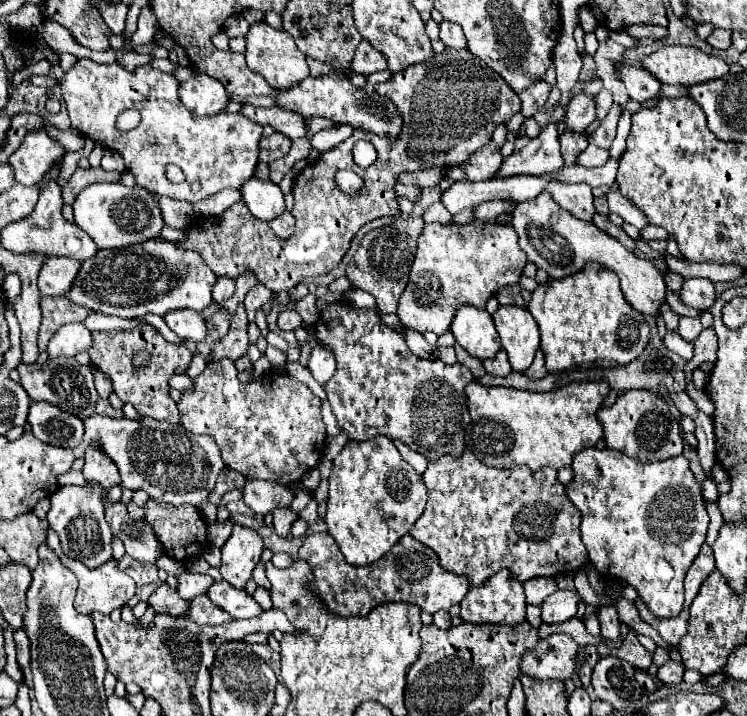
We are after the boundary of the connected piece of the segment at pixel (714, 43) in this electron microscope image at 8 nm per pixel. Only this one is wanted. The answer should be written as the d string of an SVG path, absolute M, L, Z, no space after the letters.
M715 29L711 35L709 35L709 39L707 39L707 43L711 45L711 47L715 47L715 49L721 49L721 51L727 51L729 47L731 47L731 29Z

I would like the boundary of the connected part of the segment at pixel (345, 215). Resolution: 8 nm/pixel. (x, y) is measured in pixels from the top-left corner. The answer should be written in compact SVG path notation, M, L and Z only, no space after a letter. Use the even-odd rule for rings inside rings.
M447 49L441 55L435 55L423 63L411 65L411 67L391 75L385 83L375 85L375 91L379 95L391 99L395 103L395 107L399 109L399 115L403 119L403 129L399 133L399 139L389 139L391 143L385 143L385 137L355 129L355 133L349 139L345 139L337 147L321 153L317 161L309 163L295 177L295 185L293 185L295 204L291 213L297 219L297 227L289 239L275 237L271 233L269 223L253 217L245 203L235 203L219 217L203 217L201 219L197 215L191 223L189 233L187 233L187 241L177 243L177 245L183 249L197 251L217 277L233 277L235 279L243 273L249 273L249 269L251 269L253 275L257 277L257 281L263 283L267 289L289 291L305 277L317 277L317 275L333 271L341 263L343 255L347 253L351 239L365 223L379 219L379 217L395 217L401 213L399 195L395 193L397 175L415 173L415 171L431 169L431 167L463 165L477 149L481 149L483 145L487 145L491 141L491 133L495 131L495 127L499 123L509 121L515 113L521 111L521 101L519 101L517 93L493 69L489 69L481 59L475 59L475 55L471 55L467 49ZM359 139L371 141L377 151L375 163L369 165L367 169L357 167L357 163L353 161L351 149ZM337 171L355 171L363 179L361 189L355 195L347 195L345 191L341 191L335 181Z

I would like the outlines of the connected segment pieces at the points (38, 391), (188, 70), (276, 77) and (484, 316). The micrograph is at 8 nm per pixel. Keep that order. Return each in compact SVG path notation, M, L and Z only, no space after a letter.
M57 357L57 359L49 359L47 363L39 365L39 363L31 363L25 365L21 363L17 367L19 375L21 375L21 385L27 391L27 395L33 401L47 401L53 403L55 407L77 415L79 419L87 419L95 413L95 403L99 399L95 385L93 385L93 375L89 371L87 365L79 365L75 361L75 357Z
M153 59L151 65L171 73L179 81L179 99L195 115L217 115L229 103L225 87L195 67L181 67L169 59Z
M257 23L257 25L249 27L245 59L247 59L247 65L255 73L263 75L263 79L271 87L281 89L281 91L297 85L299 81L303 81L309 75L309 67L305 63L305 55L299 51L299 47L295 45L293 37L287 31L277 31L273 27L269 27L267 23Z
M471 305L459 307L451 323L451 333L469 355L481 361L495 357L501 349L493 317L487 311Z

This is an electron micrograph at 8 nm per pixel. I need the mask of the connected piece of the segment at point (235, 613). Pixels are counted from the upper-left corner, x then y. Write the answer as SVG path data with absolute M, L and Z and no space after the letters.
M215 581L205 595L213 601L213 605L227 611L233 619L251 619L263 611L253 597L249 597L243 589L227 585L227 581Z

